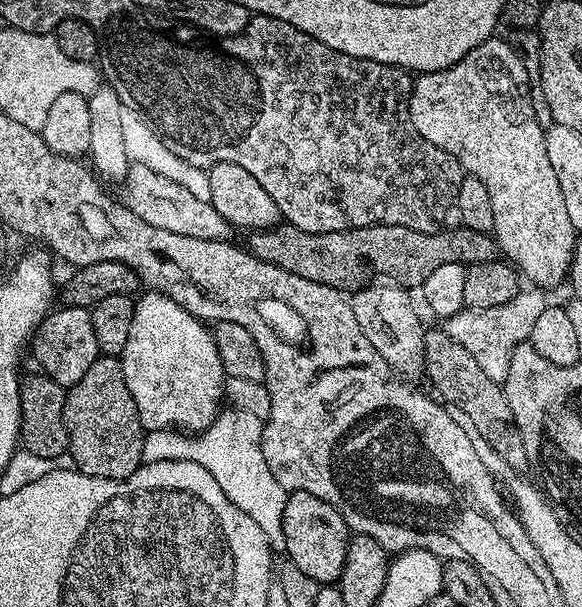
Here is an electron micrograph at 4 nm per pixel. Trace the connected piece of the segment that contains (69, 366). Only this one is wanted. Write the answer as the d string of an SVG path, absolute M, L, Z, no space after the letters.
M68 305L59 307L50 310L45 316L31 340L31 348L34 357L41 362L40 370L50 375L60 387L68 389L76 385L79 377L83 377L91 365L95 365L99 352L95 341L95 325L91 325L92 310Z

